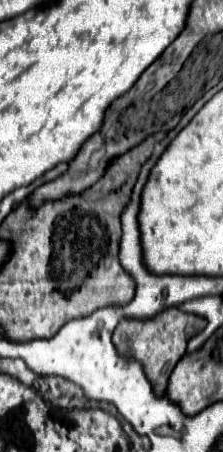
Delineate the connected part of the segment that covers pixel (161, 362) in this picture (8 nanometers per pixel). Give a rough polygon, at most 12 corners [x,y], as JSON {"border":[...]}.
{"border":[[166,308],[122,320],[112,342],[142,364],[154,394],[206,320]]}

